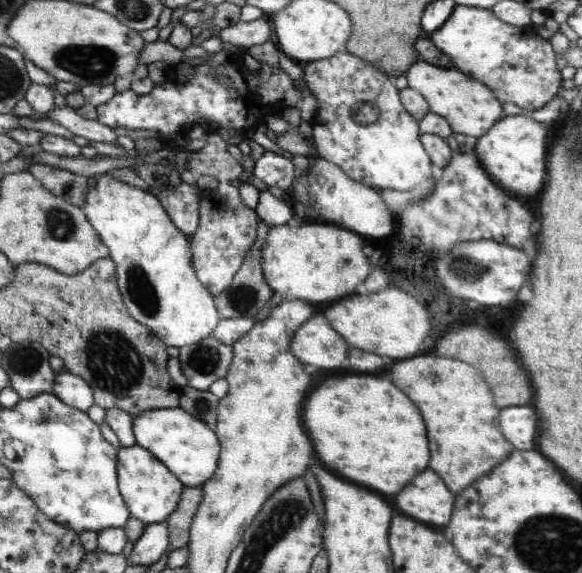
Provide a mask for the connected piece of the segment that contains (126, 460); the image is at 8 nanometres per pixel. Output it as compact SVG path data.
M141 446L120 447L116 454L117 489L129 510L129 516L144 525L163 522L176 510L185 486Z

